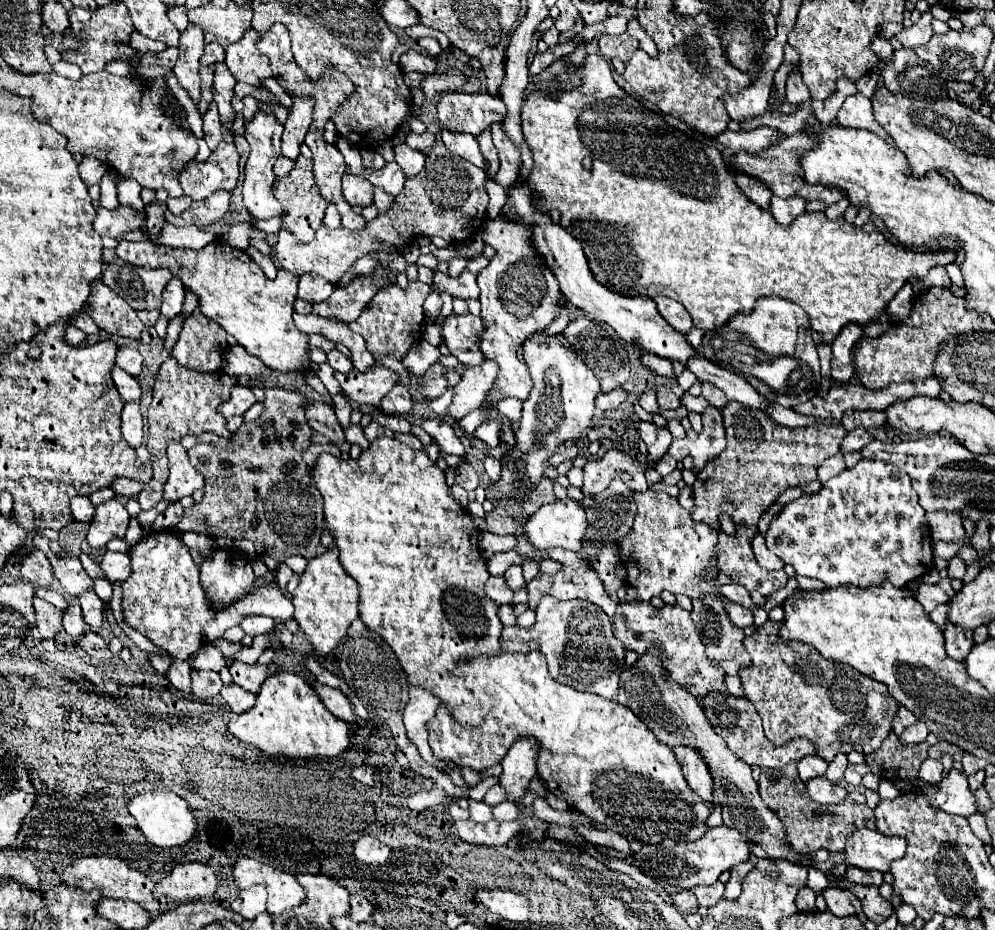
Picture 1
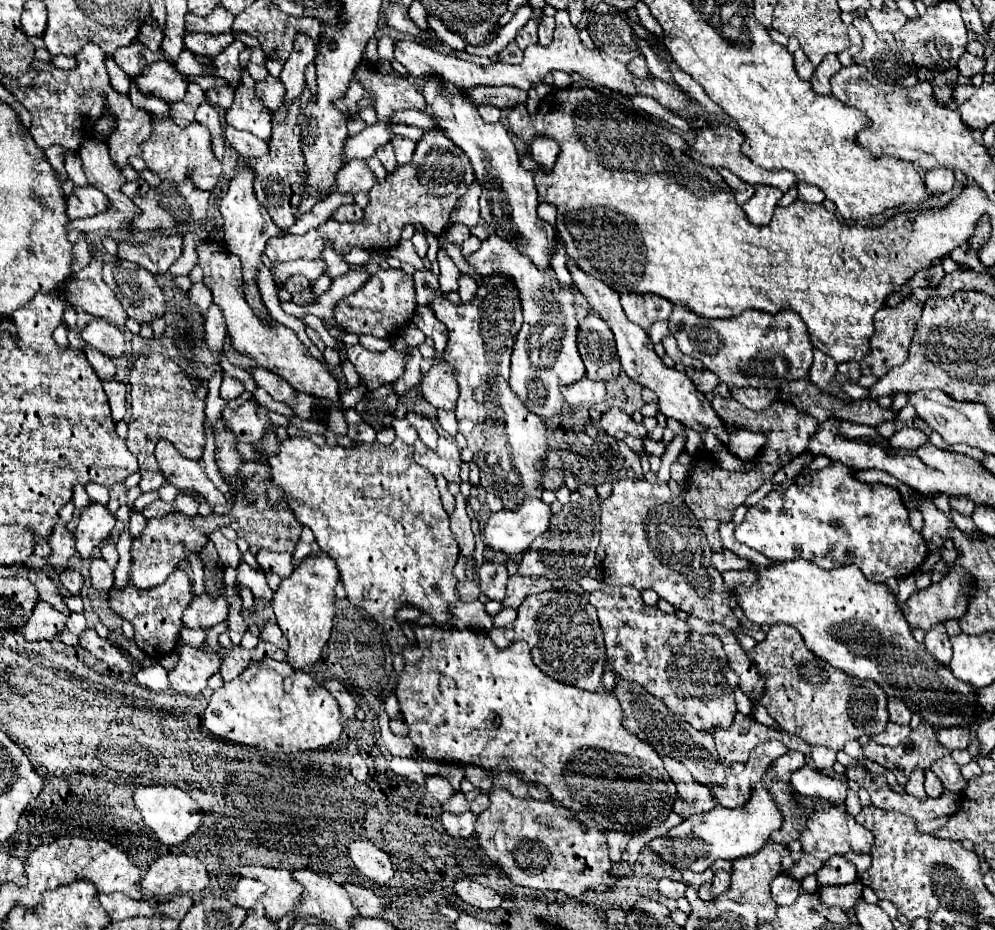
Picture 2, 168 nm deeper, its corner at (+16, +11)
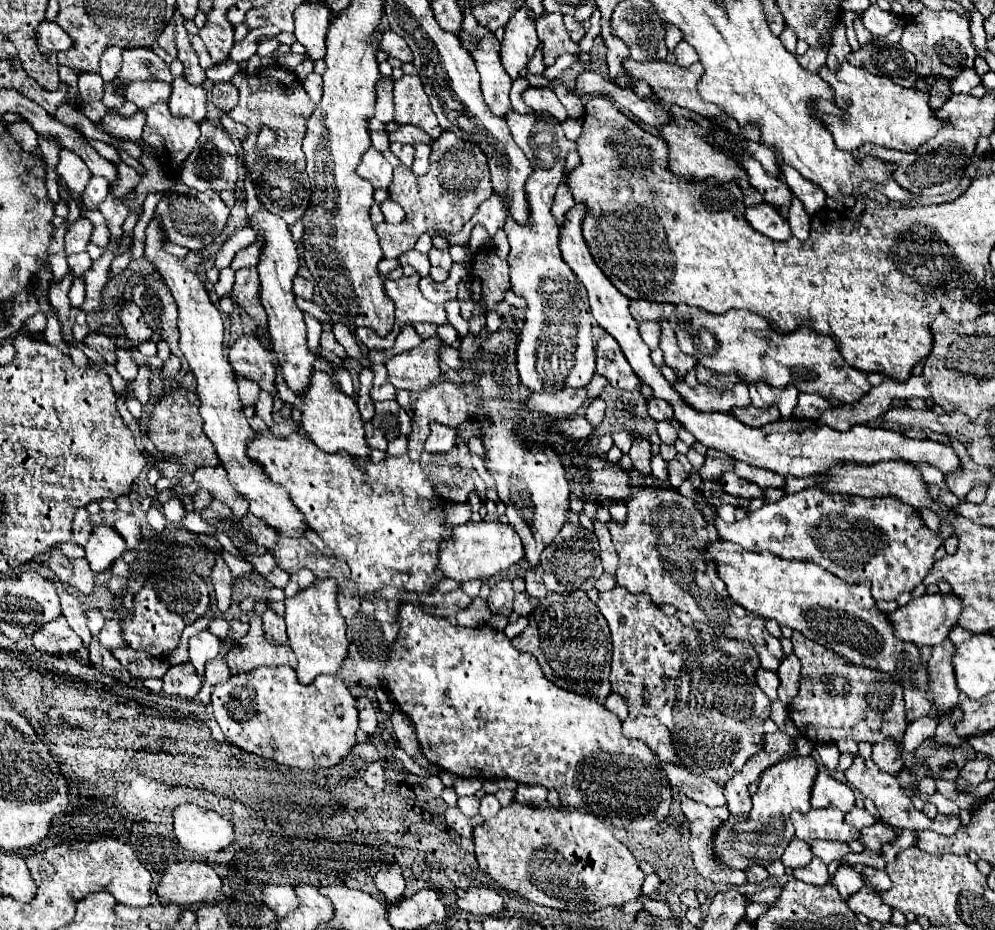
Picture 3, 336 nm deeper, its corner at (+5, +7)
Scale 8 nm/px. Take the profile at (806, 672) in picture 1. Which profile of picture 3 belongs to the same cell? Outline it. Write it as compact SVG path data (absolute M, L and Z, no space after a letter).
M793 632L793 654L801 660L801 688L795 696L789 716L799 732L813 744L837 742L839 738L853 738L855 742L877 744L887 738L903 740L907 728L903 686L889 674L855 666L843 656L825 646L807 640L801 632Z

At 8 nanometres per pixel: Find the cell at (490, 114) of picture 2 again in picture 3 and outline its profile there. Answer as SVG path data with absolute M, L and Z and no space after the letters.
M471 8L463 10L463 20L461 20L461 30L459 30L459 42L461 46L473 56L477 72L481 74L481 90L483 90L483 98L485 104L491 108L493 114L497 116L505 116L507 108L511 108L509 102L509 90L511 90L511 78L507 76L507 72L503 72L503 64L499 60L499 40L495 38L495 34L491 34L491 30L483 28L477 18L473 16Z

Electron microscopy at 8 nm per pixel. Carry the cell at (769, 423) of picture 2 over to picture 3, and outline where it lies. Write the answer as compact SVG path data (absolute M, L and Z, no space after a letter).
M745 406L745 408L733 408L733 416L741 420L747 426L765 426L769 422L779 420L779 410L777 406L769 408L755 408L755 406Z

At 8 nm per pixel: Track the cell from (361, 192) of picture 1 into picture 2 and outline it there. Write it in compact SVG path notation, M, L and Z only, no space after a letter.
M350 160L336 172L336 192L340 194L358 194L368 192L376 184L374 174L364 160Z

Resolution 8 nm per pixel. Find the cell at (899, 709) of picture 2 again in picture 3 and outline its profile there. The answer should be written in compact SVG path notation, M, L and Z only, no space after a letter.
M907 688L905 690L905 708L907 708L907 722L913 722L921 716L927 716L931 710L931 696L923 688Z

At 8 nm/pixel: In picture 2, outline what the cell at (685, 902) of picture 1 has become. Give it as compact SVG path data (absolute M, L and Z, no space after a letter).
M662 878L658 882L658 890L662 896L666 898L672 898L672 900L678 900L684 896L686 892L686 884L684 882L674 882L674 880L668 880L668 878Z

